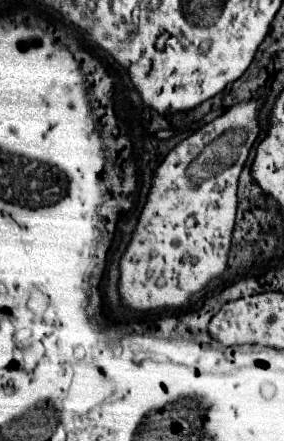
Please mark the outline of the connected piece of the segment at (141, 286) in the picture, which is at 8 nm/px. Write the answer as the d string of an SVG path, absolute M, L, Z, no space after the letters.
M265 97L249 103L231 107L225 115L213 119L187 139L183 139L163 163L157 167L151 179L151 189L131 241L119 259L119 295L121 303L133 311L151 311L183 307L189 303L191 295L205 289L215 277L223 275L229 261L231 239L235 229L235 209L237 209L237 179L241 167L249 155L251 145L259 135L257 115Z

